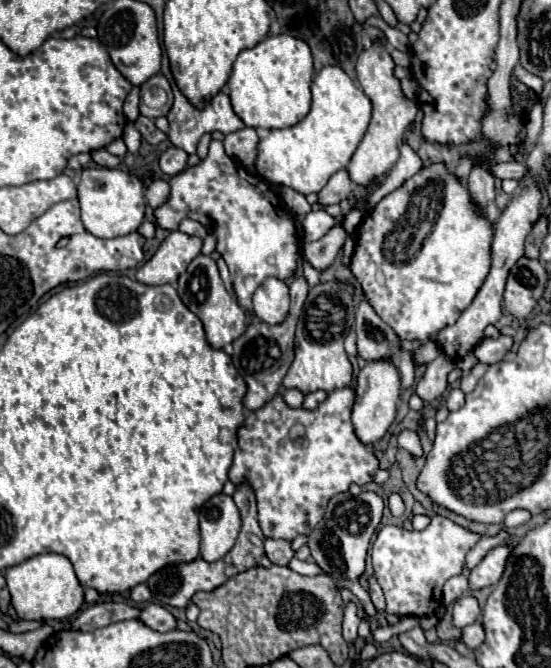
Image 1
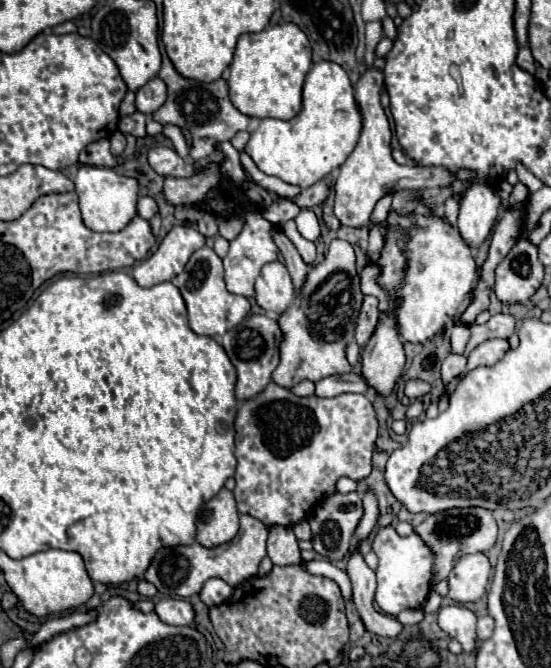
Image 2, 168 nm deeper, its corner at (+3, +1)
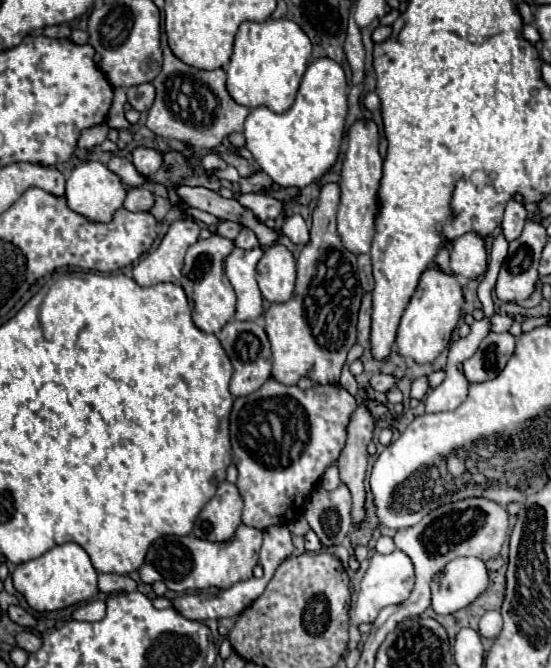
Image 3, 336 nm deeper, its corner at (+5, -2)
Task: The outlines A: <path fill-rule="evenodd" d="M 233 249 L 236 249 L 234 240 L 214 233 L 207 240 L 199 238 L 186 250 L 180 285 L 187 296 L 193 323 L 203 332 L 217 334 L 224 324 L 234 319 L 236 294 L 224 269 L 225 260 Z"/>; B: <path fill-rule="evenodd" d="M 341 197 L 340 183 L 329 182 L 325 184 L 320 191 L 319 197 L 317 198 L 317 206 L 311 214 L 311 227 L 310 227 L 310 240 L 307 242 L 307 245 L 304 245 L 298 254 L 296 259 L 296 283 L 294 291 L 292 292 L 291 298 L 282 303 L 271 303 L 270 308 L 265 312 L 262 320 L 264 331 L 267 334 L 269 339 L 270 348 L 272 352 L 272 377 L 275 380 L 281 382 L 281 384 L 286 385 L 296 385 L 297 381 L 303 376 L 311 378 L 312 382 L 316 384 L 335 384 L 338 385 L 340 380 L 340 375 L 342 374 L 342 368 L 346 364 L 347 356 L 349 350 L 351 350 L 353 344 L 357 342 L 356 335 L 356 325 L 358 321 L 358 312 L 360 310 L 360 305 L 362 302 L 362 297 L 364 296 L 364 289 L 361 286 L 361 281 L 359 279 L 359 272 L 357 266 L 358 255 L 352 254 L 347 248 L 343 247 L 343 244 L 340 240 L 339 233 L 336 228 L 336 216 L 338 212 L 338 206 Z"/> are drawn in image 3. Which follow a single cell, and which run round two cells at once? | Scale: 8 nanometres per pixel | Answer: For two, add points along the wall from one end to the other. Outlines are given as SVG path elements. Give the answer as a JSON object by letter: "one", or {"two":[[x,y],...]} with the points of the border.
{"A":"one","B":"one"}

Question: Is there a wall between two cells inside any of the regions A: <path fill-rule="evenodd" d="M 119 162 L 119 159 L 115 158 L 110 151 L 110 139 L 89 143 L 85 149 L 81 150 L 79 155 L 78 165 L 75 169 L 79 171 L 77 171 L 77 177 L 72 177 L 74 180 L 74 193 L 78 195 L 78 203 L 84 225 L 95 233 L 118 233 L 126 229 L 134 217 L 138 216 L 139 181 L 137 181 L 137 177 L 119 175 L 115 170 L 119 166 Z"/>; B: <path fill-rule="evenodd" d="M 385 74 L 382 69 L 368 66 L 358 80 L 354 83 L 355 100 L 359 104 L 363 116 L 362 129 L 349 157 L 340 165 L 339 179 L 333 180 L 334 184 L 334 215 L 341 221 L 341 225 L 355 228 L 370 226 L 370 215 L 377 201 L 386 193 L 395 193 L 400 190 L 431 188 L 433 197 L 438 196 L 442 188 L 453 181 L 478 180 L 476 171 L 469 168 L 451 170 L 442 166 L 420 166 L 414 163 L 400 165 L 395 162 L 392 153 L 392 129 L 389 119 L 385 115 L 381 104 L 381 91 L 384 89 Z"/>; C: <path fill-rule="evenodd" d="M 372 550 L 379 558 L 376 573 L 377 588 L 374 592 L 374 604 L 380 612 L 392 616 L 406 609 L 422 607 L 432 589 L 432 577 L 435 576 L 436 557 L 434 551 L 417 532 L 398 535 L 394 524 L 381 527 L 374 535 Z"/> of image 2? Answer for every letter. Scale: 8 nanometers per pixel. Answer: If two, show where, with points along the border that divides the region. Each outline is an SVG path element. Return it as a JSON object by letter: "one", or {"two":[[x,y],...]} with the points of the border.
{"A":{"two":[[78,165],[92,164],[96,166],[109,166],[114,169]]},"B":"one","C":"one"}

